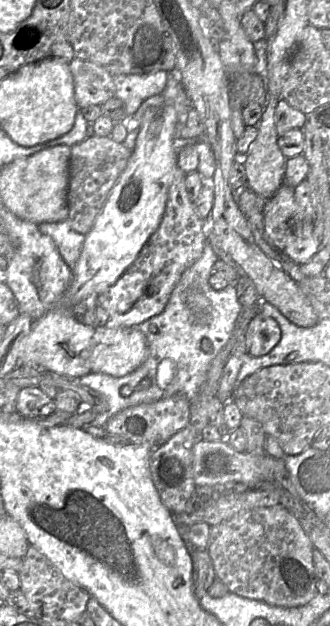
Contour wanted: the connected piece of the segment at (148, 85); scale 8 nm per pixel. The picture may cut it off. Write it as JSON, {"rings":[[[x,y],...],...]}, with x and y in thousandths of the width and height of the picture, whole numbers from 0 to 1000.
{"rings":[[[485,112],[448,118],[339,120],[348,155],[376,165],[385,188],[397,188],[445,157],[494,147],[509,117]]]}

